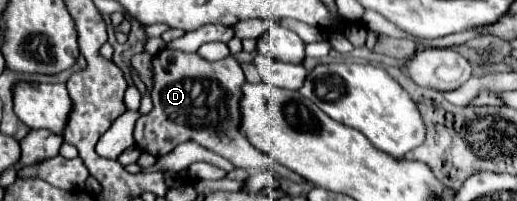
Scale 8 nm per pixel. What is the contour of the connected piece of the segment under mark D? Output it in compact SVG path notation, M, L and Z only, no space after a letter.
M165 48L155 56L153 66L155 66L155 88L151 92L153 110L149 114L141 116L135 124L135 146L141 152L147 152L157 158L157 156L169 154L177 144L191 140L227 160L231 160L237 168L269 168L273 174L283 176L291 182L305 182L301 176L297 176L289 168L275 164L273 160L269 160L269 156L265 156L257 148L253 148L245 140L245 136L239 132L239 118L241 118L239 100L241 100L241 86L245 84L245 76L243 76L239 62L231 54L227 58L209 62L209 60L201 58L199 54L187 54L187 52L177 52L177 50Z

